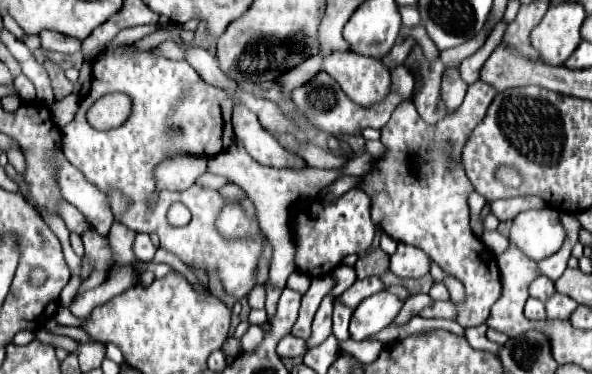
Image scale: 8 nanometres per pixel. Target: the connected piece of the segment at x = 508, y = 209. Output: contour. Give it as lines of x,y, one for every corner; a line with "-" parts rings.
511,197
511,199
493,201
491,203
491,213
499,221
509,221
509,219
515,219
515,215
519,215
521,211
541,209
541,207
545,207
545,203
539,197

